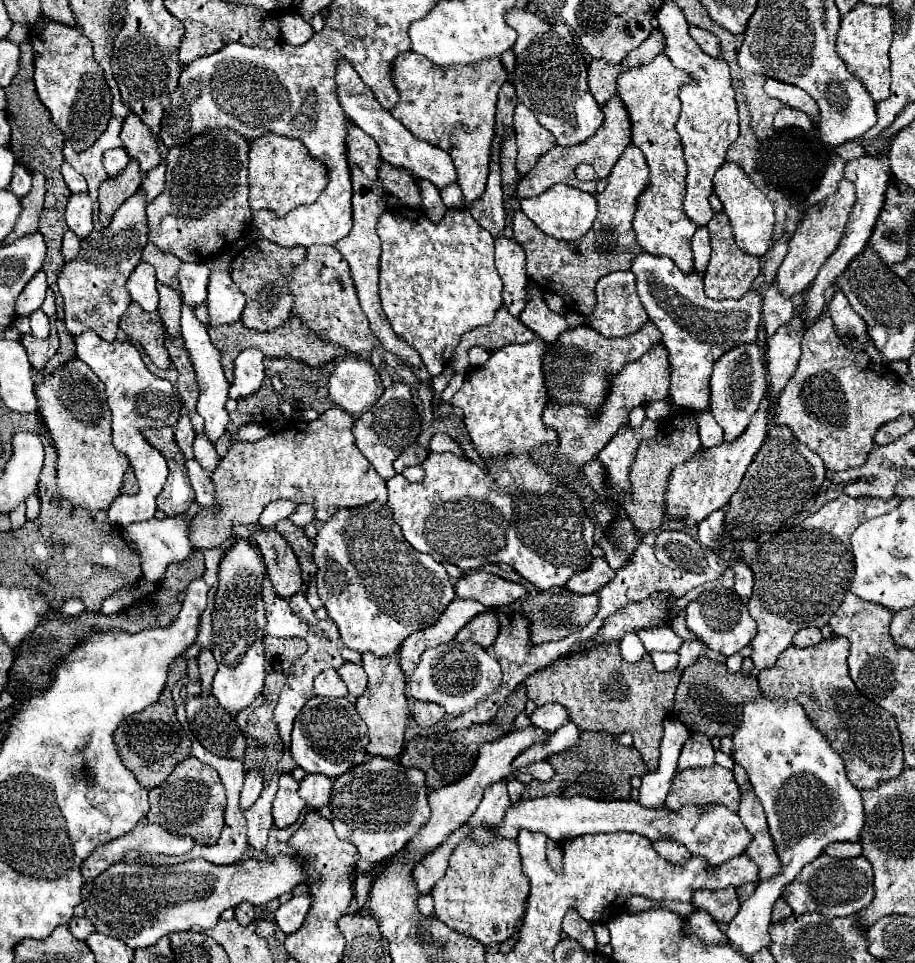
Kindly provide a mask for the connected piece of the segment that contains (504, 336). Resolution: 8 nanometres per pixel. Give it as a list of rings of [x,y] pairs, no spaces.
[[[500,307],[490,325],[476,327],[462,335],[454,351],[452,364],[449,365],[454,367],[456,373],[466,374],[470,367],[468,357],[470,347],[480,345],[486,347],[488,351],[496,351],[510,343],[528,343],[532,337],[534,333],[520,319],[514,319],[506,307]]]

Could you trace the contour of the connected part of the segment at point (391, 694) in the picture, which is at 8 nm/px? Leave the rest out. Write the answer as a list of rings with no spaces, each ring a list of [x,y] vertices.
[[[362,653],[362,667],[368,675],[368,687],[364,693],[356,699],[354,707],[358,715],[364,719],[368,725],[368,747],[366,751],[370,755],[394,759],[402,751],[404,743],[404,731],[406,731],[406,719],[408,719],[408,701],[404,695],[404,673],[398,667],[398,655],[388,655],[388,657],[376,657],[372,653]]]

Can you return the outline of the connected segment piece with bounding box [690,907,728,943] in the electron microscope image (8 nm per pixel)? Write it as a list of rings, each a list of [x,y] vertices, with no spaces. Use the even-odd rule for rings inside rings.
[[[696,909],[690,913],[690,927],[704,943],[728,943],[726,935],[720,931],[718,923],[712,919],[712,915],[704,909]]]

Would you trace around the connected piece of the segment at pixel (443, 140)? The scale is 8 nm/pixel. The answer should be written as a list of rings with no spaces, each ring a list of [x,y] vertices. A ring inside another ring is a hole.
[[[408,51],[396,57],[392,79],[400,95],[398,105],[390,111],[392,117],[398,119],[416,139],[450,153],[458,173],[458,185],[464,195],[458,209],[468,211],[486,187],[490,147],[494,139],[496,99],[502,83],[508,79],[500,57],[472,65],[436,67],[434,63],[428,63],[426,57]]]

